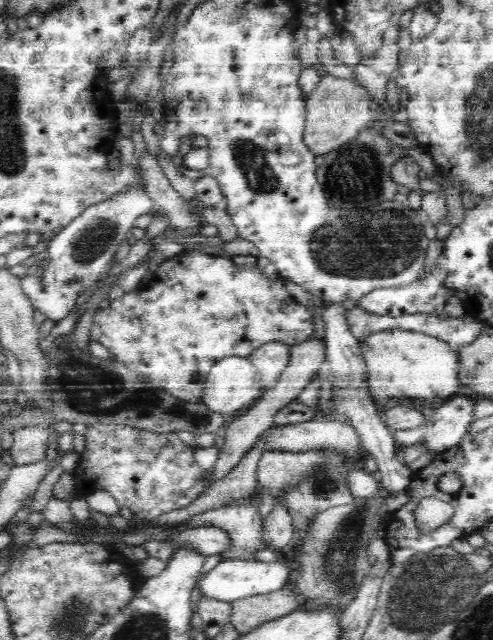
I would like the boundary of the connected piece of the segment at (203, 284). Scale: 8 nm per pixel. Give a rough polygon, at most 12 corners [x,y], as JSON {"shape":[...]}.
{"shape":[[182,250],[90,340],[198,405],[210,368],[305,342],[267,258]]}

